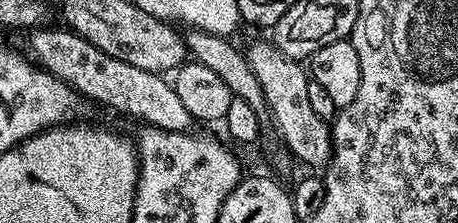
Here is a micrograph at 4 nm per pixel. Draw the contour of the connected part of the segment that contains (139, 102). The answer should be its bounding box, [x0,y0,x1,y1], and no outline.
[25,28,192,132]

